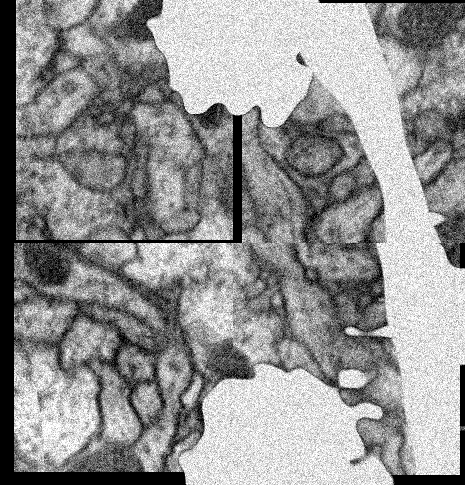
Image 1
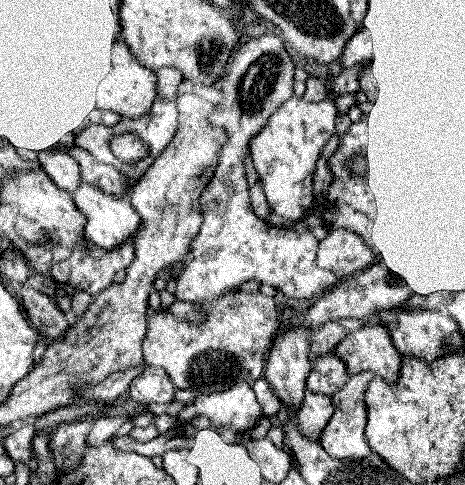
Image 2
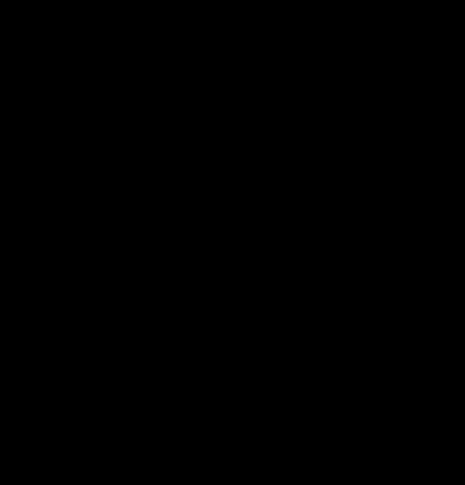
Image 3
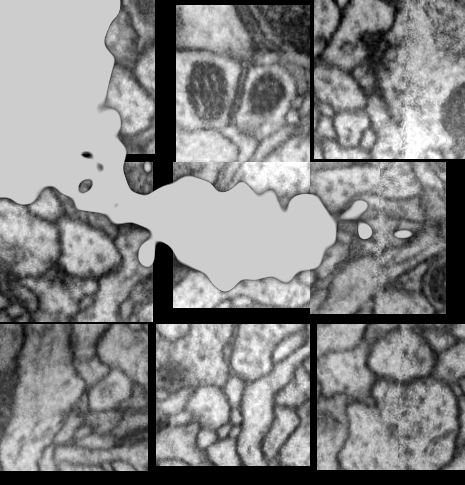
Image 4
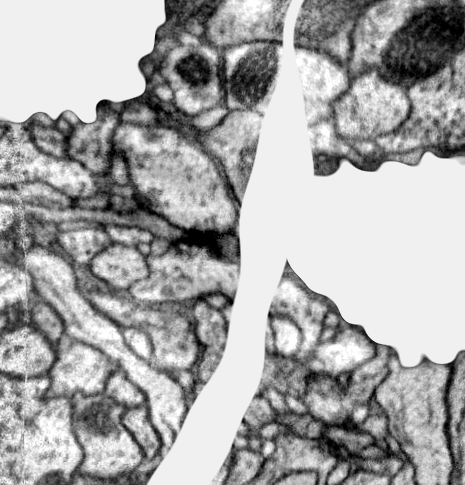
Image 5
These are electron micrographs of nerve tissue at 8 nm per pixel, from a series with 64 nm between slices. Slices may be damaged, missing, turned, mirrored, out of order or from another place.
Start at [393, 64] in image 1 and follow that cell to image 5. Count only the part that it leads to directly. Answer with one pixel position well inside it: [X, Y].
[374, 106]

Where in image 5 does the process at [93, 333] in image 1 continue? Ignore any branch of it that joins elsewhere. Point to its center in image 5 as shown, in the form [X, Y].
[80, 368]

